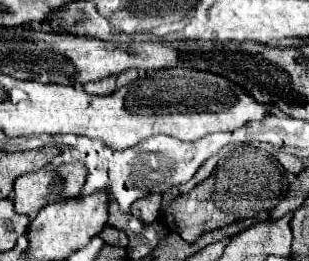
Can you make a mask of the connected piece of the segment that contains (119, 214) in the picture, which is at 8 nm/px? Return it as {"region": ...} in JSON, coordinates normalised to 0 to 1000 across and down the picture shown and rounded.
{"region":[[[353,770],[353,862],[366,862],[366,870],[379,870],[379,877],[398,877],[405,893],[430,893],[430,900],[443,900],[443,893],[463,893],[463,854],[450,854],[443,862],[443,847],[430,839],[430,824],[424,816],[405,816],[405,808],[392,808],[385,801],[385,785],[379,785],[379,770]]]}

